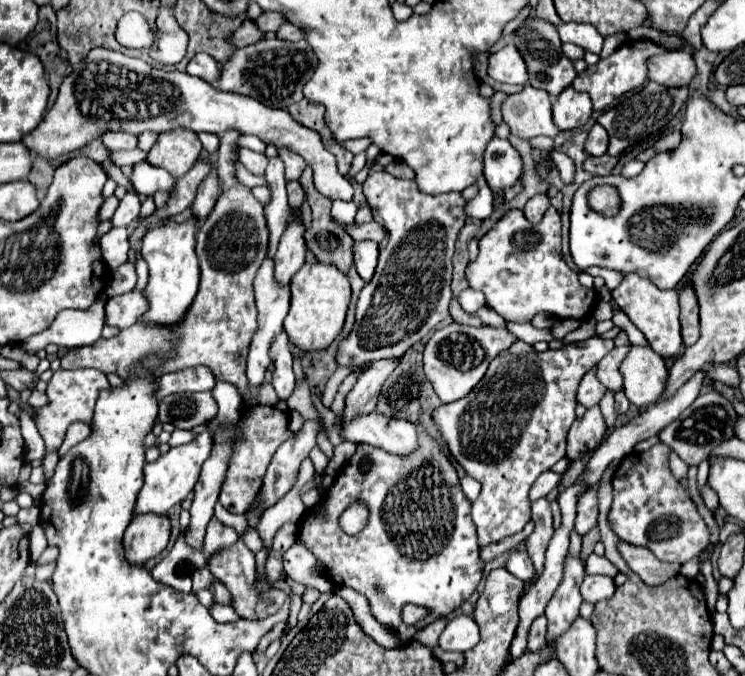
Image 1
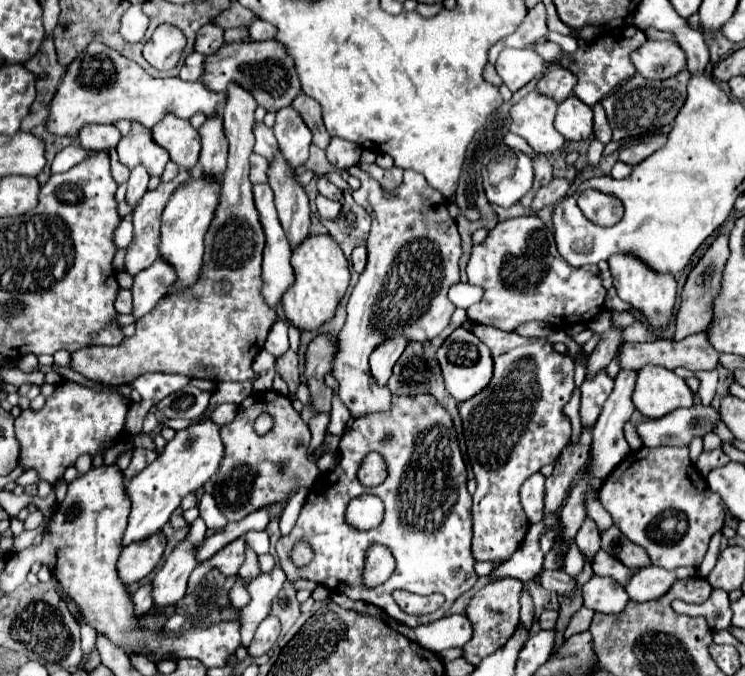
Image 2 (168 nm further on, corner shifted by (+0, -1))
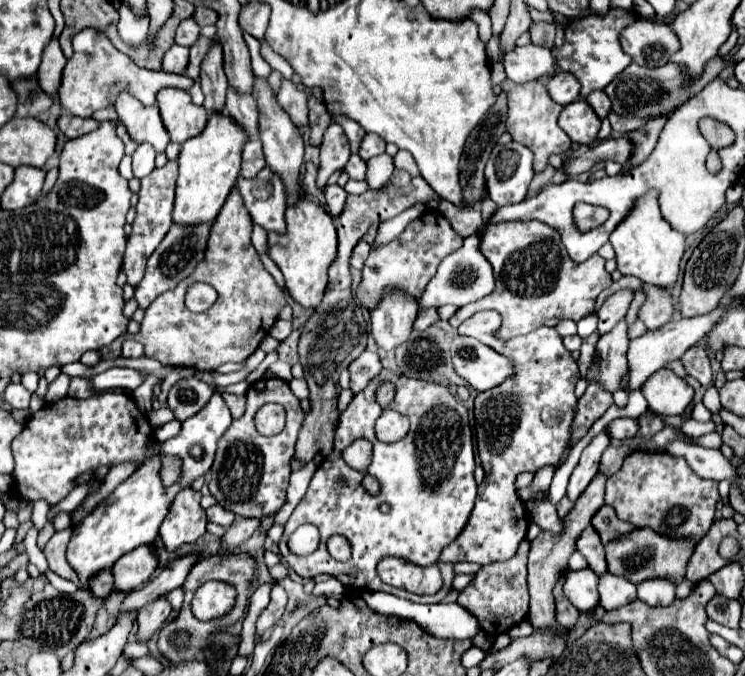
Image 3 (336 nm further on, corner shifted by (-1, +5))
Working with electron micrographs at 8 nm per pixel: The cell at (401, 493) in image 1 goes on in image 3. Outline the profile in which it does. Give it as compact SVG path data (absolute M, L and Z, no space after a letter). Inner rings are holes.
M387 369L381 371L381 377L375 377L361 393L353 397L349 407L339 419L335 431L335 451L325 457L319 469L315 471L311 485L305 497L295 507L293 515L285 525L285 533L279 541L279 553L285 557L289 567L299 575L313 579L315 575L327 573L343 583L343 587L353 587L357 591L387 591L395 597L409 599L413 603L441 603L443 597L451 591L455 571L453 563L443 563L441 551L451 545L459 533L465 529L469 515L475 505L477 483L473 479L475 459L473 443L469 429L467 409L449 393L447 387L437 383L427 383L421 379L407 379L395 375ZM383 383L393 383L397 393L389 407L397 413L403 413L411 421L411 429L405 439L399 443L379 443L373 435L375 419L381 415L383 407L377 403L377 389ZM365 437L373 443L371 465L367 467L369 475L377 475L381 489L377 495L371 495L361 485L365 471L351 469L343 459L341 451L353 441ZM379 503L391 507L389 513L379 511ZM303 523L317 525L321 533L319 549L307 557L295 557L289 547L289 535ZM331 535L343 535L351 543L351 557L347 561L337 561L327 551L327 539ZM383 557L397 557L419 567L437 565L443 575L443 587L433 597L421 597L403 589L393 589L377 577L377 563Z

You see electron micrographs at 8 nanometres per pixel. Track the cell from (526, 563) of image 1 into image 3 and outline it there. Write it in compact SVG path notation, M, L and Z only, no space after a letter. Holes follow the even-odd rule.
M589 567L569 571L563 581L563 591L579 611L597 607L597 575Z

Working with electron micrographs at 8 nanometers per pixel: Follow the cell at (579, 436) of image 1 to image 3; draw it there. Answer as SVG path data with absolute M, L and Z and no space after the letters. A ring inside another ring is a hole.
M621 321L617 329L607 333L605 337L599 339L597 343L597 355L593 355L589 371L587 371L587 381L597 381L605 391L615 393L621 387L621 379L627 373L625 365L625 353L627 353L629 337L627 337L627 325Z

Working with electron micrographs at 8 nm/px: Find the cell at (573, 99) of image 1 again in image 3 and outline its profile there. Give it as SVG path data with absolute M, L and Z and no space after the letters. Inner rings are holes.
M579 99L563 107L559 115L559 127L571 137L571 141L579 145L591 145L597 139L601 119L593 113L585 99Z

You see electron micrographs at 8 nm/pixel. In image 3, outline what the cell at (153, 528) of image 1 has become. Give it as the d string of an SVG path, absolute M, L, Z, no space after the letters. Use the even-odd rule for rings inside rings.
M141 545L125 553L125 557L121 557L121 561L111 567L111 573L115 577L115 589L131 591L135 587L141 587L151 579L157 565L159 555L155 551L155 545Z

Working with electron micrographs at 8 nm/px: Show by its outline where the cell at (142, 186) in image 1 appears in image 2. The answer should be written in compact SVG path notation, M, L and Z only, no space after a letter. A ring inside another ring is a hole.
M132 121L132 129L126 137L118 143L118 155L128 169L136 165L144 165L150 175L162 175L170 155L164 153L164 149L152 139L152 131L146 127L140 127L140 123Z

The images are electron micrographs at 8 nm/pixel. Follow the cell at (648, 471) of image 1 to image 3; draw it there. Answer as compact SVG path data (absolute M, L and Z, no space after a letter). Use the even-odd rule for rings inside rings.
M633 451L625 457L623 467L619 473L607 479L605 485L605 505L613 505L617 517L621 521L627 521L631 525L647 527L657 531L659 535L665 535L669 539L685 539L691 543L699 543L715 519L715 507L721 501L717 481L707 481L695 475L693 469L689 469L687 461L683 457L675 457L665 451Z

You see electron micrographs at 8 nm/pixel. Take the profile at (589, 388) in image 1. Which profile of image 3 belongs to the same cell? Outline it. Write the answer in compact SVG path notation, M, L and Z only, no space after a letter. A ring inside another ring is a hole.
M619 291L619 293L611 295L609 299L605 299L601 309L597 311L597 317L599 317L597 333L599 335L609 333L625 317L631 301L633 301L633 293L631 291Z

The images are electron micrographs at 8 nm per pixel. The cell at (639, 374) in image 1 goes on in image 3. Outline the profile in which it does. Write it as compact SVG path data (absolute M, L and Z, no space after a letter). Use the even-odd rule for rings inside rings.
M665 367L645 381L641 393L657 415L681 415L693 401L693 387Z

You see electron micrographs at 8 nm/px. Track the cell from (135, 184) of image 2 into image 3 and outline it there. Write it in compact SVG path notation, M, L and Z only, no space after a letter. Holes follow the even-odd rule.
M139 145L133 153L133 175L137 179L147 177L155 169L155 153L149 145Z

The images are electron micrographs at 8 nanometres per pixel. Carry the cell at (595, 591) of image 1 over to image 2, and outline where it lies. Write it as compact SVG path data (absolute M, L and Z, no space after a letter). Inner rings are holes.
M594 575L584 587L582 587L582 599L584 605L592 611L600 613L620 613L628 605L630 597L624 591L620 583L608 577L598 577Z

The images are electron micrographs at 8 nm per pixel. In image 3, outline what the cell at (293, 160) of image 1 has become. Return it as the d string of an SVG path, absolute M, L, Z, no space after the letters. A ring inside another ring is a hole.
M283 79L283 81L281 81L281 91L279 91L279 95L277 95L277 101L279 101L279 105L283 107L283 111L291 117L291 121L293 121L295 127L305 127L305 125L309 125L305 91L295 89L295 85L293 85L291 81Z

